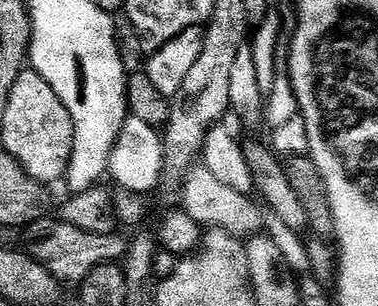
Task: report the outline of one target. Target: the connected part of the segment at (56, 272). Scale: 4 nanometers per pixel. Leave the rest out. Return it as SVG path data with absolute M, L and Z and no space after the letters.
M63 220L49 221L42 221L28 231L28 234L30 234L27 253L30 258L35 259L39 264L43 264L43 268L47 268L50 279L54 283L66 282L73 288L80 287L81 282L97 266L117 264L124 259L127 242L126 239L120 238L120 233L88 234Z

